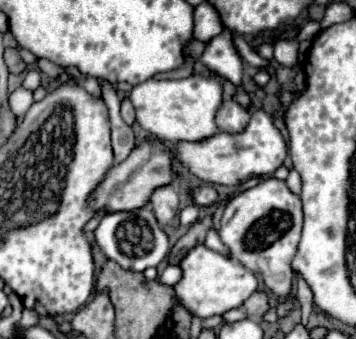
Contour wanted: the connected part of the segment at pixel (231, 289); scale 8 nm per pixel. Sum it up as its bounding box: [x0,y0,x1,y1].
[174,244,258,320]

